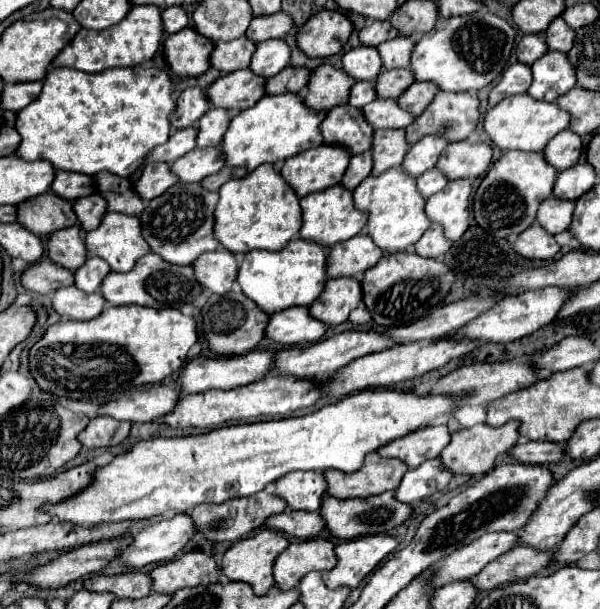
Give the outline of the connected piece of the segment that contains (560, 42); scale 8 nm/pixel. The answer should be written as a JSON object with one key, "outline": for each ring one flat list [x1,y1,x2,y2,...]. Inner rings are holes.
{"outline":[[559,16,551,22,551,26,545,32,549,50,559,50,559,52,569,52,569,48,573,48,573,40,575,40,575,30,569,28,565,24,565,20]]}

